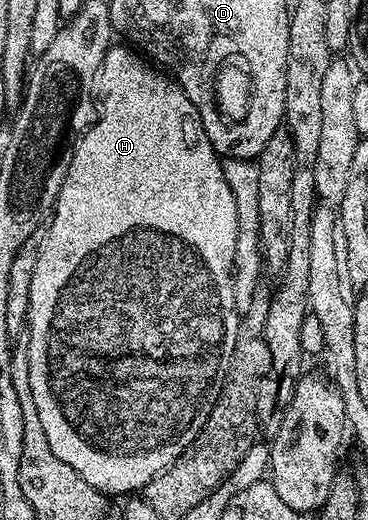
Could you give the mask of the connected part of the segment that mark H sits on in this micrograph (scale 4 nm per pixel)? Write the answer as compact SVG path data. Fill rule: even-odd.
M116 43L106 51L94 89L99 94L98 116L76 142L66 179L58 191L55 210L46 225L44 242L38 251L38 267L34 267L34 279L30 283L26 338L30 355L30 391L34 391L34 407L38 407L38 419L42 422L42 431L46 431L50 451L54 451L62 463L70 463L70 467L98 492L132 495L135 489L136 492L145 489L162 470L182 456L190 443L194 443L222 391L240 322L232 282L238 211L234 211L234 195L230 195L230 183L224 178L222 158L214 151L194 103L186 99L184 90L167 72L138 55L135 48Z

